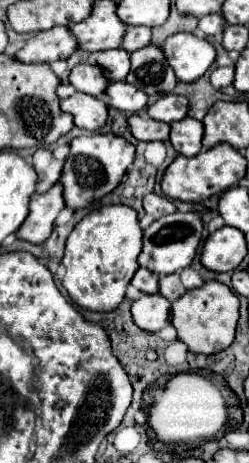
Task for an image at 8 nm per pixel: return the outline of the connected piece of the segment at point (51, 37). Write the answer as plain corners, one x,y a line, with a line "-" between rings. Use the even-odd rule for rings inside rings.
56,25
48,31
36,33
24,49
16,53
18,61
24,63
50,63
58,59
68,59
78,51
78,41
68,27

